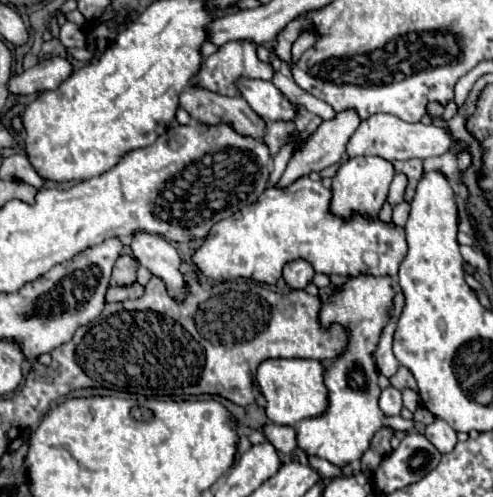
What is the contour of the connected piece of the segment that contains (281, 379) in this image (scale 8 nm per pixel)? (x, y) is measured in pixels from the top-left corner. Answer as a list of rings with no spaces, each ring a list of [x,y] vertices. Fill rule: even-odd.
[[[268,359],[260,363],[256,381],[266,399],[266,415],[276,425],[296,425],[306,417],[326,413],[326,367],[314,359]]]

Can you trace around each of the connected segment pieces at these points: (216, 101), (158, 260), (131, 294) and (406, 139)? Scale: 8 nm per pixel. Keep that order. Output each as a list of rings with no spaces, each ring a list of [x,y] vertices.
[[[188,89],[180,95],[180,107],[204,125],[228,123],[236,133],[264,139],[266,123],[242,97],[222,97],[206,89]]]
[[[138,231],[132,237],[132,253],[138,259],[138,263],[152,271],[152,275],[158,275],[166,287],[168,293],[176,299],[184,297],[184,279],[178,271],[180,257],[176,249],[164,241],[160,235],[152,235],[146,231]]]
[[[138,281],[134,285],[112,285],[108,287],[106,293],[106,301],[108,303],[116,303],[116,301],[126,301],[126,299],[134,299],[134,297],[142,297],[144,287],[138,285]]]
[[[376,113],[362,121],[354,135],[350,137],[346,145],[346,153],[350,157],[358,155],[378,155],[388,161],[396,159],[428,159],[428,157],[440,157],[448,153],[454,147],[454,139],[448,127],[438,127],[438,125],[424,125],[424,123],[406,123],[394,115],[388,113]]]

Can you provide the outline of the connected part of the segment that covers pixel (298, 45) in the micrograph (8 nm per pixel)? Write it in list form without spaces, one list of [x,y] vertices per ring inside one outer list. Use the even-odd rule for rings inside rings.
[[[302,33],[302,35],[296,39],[296,43],[292,45],[292,59],[298,61],[300,55],[314,45],[314,41],[316,41],[316,37],[314,37],[312,33]]]

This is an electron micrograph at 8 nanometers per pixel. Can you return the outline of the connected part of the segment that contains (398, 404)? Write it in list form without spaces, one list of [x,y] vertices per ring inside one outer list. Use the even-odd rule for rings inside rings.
[[[386,387],[380,395],[380,409],[386,415],[400,415],[402,411],[402,395],[394,387]]]

